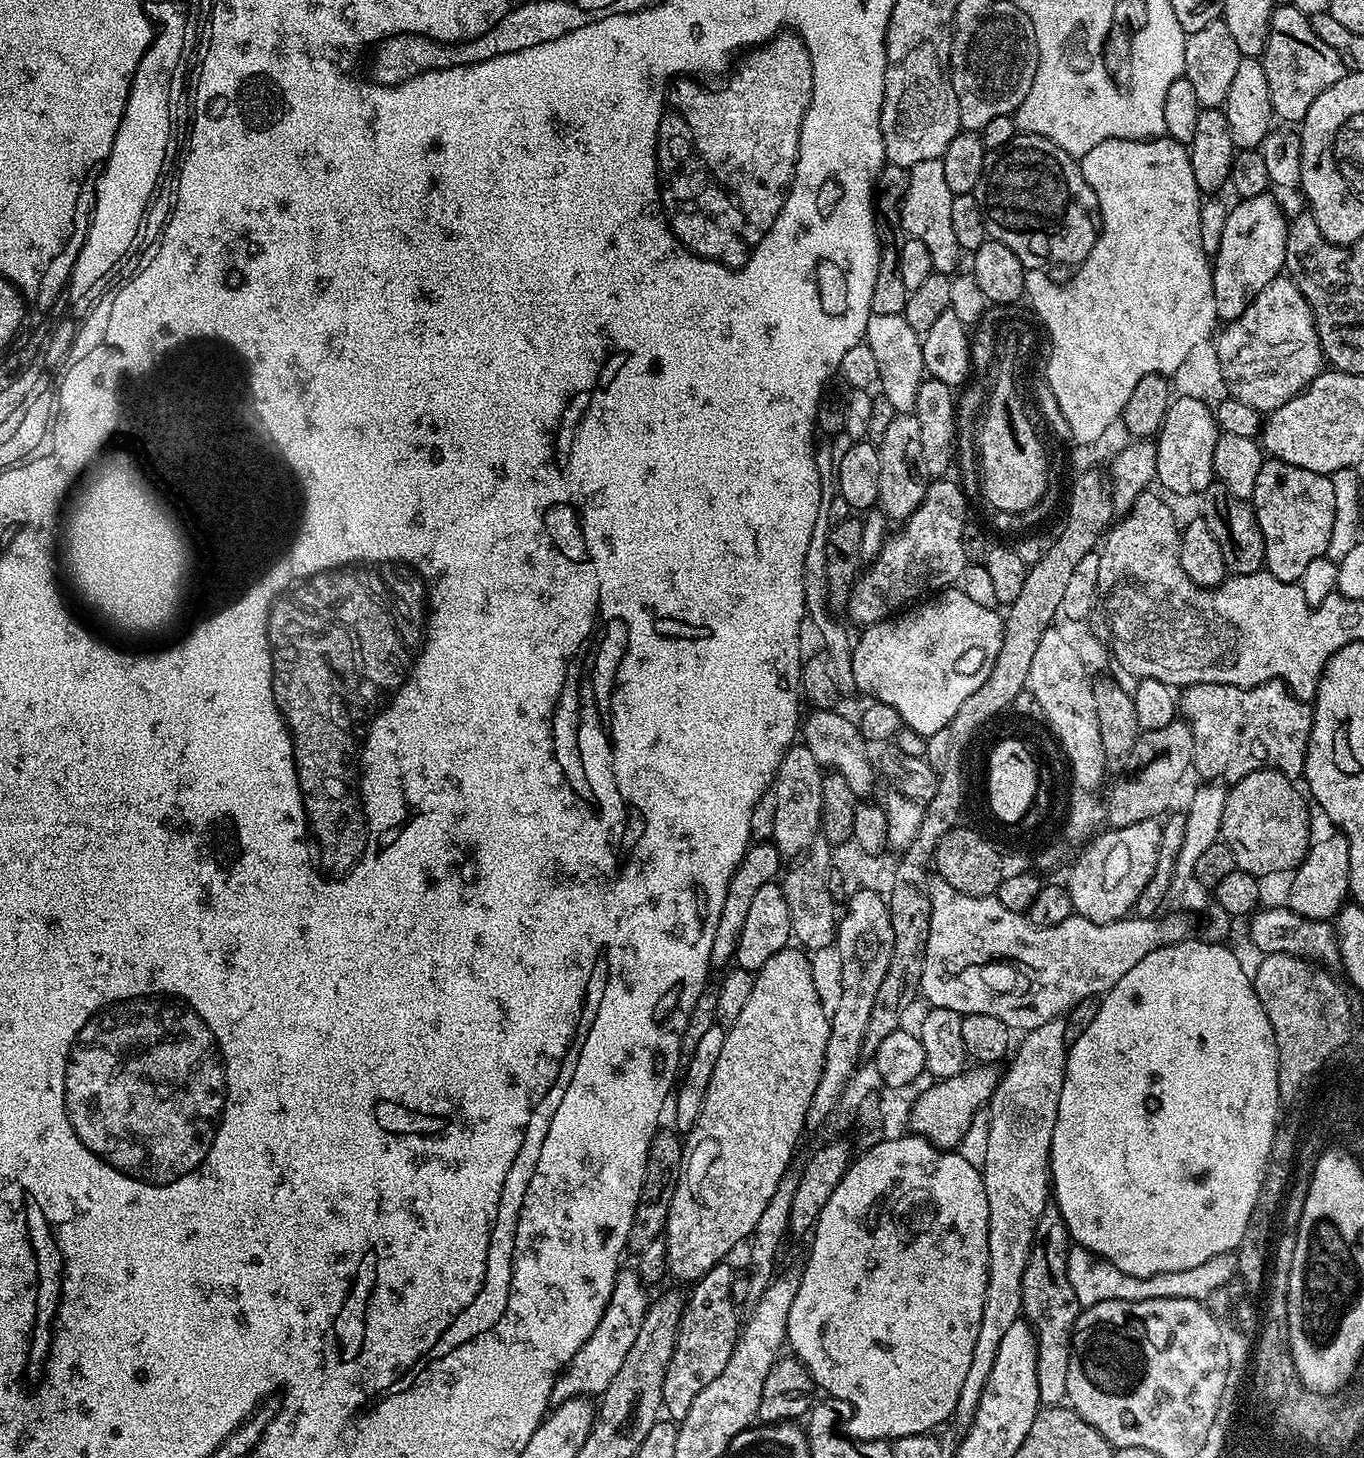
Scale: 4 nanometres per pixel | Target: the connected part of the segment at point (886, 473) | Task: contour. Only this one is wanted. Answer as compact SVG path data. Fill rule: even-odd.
M897 414L886 434L878 442L878 507L892 522L903 522L914 514L930 483L928 471L922 462L922 430L915 414Z

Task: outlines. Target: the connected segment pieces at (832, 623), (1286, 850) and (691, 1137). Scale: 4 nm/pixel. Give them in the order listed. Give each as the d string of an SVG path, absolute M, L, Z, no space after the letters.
M817 443L816 465L820 471L821 479L820 489L822 490L822 502L818 502L818 522L814 522L814 534L810 534L810 546L806 549L806 566L804 567L804 606L806 616L809 621L816 623L816 628L820 631L820 636L824 639L822 644L823 651L827 652L830 662L833 666L834 678L838 682L841 693L855 693L857 691L854 682L854 670L852 669L852 649L854 647L853 637L848 637L848 632L839 624L828 606L828 591L826 590L826 538L830 527L827 514L829 513L830 500L834 493L834 484L831 477L834 472L834 452L828 444Z
M1260 768L1246 774L1246 778L1235 781L1228 788L1226 806L1222 810L1220 840L1234 854L1234 862L1241 872L1248 872L1257 878L1276 876L1279 872L1291 873L1308 853L1308 804L1305 793L1295 788L1293 777L1283 776L1277 768Z
M789 946L778 954L774 954L774 958L770 958L770 962L766 962L766 966L762 966L759 972L755 973L750 990L750 999L747 1000L746 1007L742 1009L742 1014L738 1014L735 1022L725 1031L722 1054L714 1066L714 1074L710 1074L710 1086L706 1086L706 1102L702 1102L702 1110L698 1114L696 1125L687 1132L686 1139L682 1144L684 1163L676 1183L674 1198L670 1202L668 1225L664 1228L662 1237L666 1242L668 1276L671 1279L695 1282L702 1279L714 1265L725 1263L734 1246L742 1243L757 1226L758 1218L761 1218L762 1212L766 1210L770 1198L774 1197L774 1190L777 1189L778 1182L782 1181L789 1164L797 1155L795 1154L796 1143L799 1142L800 1135L805 1135L806 1132L804 1123L806 1122L806 1114L810 1110L810 1098L814 1098L814 1090L818 1090L818 1078L822 1078L822 1066L826 1058L826 1042L830 1038L830 1030L832 1029L826 1004L824 1008L819 994L816 993L816 976L812 973L812 964L808 961L807 955L809 956L807 951L796 946Z

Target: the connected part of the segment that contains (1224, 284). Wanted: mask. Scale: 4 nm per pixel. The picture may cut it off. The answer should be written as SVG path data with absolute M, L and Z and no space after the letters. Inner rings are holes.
M1272 194L1246 198L1229 207L1222 243L1211 261L1217 321L1237 320L1246 306L1284 272L1287 233L1288 220Z

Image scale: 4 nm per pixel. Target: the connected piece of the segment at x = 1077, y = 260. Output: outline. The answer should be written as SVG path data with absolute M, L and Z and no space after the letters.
M1017 134L1005 148L989 151L985 155L984 165L982 166L982 178L978 178L978 186L974 194L978 198L978 206L982 210L982 218L988 231L988 239L1002 242L1002 246L1007 246L1009 250L1014 250L1014 254L1018 254L1018 262L1022 262L1025 269L1044 270L1049 267L1047 264L1072 264L1071 266L1078 266L1090 254L1090 250L1094 250L1094 242L1100 233L1098 198L1094 194L1094 190L1090 190L1090 182L1086 182L1077 157L1066 154L1066 150L1054 146L1054 142L1050 142L1046 138Z

